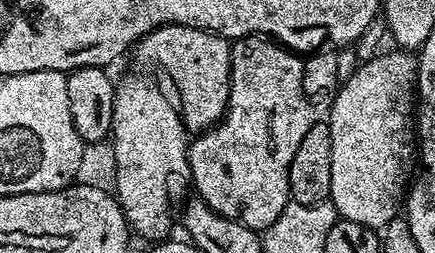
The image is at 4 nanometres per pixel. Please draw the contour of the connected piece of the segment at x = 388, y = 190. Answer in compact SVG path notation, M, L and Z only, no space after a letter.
M396 51L397 53L381 53L370 61L362 60L357 69L345 81L340 82L337 93L333 96L333 106L329 109L329 130L331 131L331 191L329 200L337 208L338 214L344 220L354 221L365 225L368 229L377 231L385 224L398 216L403 205L403 198L407 193L407 178L409 173L409 160L415 157L415 90L417 87L417 63L418 58L409 51Z

